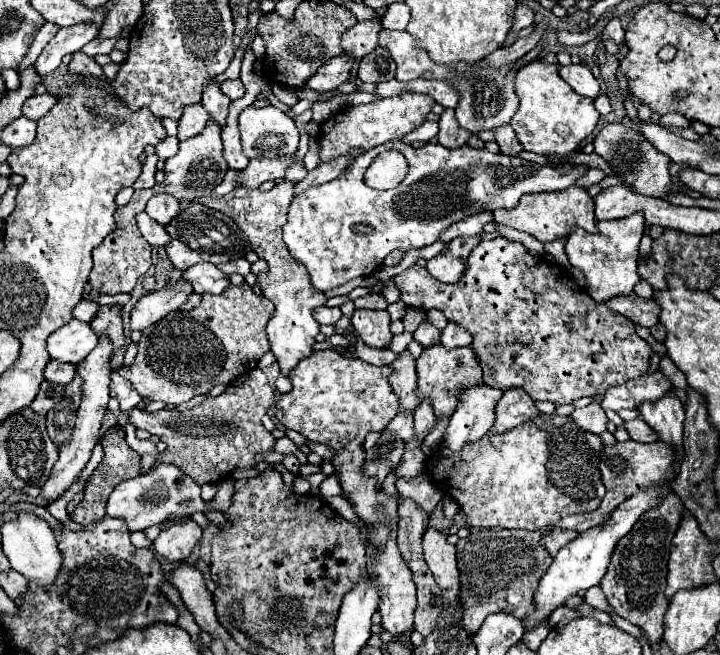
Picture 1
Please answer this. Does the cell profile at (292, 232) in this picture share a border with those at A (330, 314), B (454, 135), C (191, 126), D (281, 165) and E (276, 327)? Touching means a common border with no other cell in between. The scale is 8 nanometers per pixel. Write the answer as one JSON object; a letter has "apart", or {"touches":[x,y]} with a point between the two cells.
{"A":"apart","B":{"touches":[450,148]},"C":"apart","D":"apart","E":{"touches":[292,254]}}

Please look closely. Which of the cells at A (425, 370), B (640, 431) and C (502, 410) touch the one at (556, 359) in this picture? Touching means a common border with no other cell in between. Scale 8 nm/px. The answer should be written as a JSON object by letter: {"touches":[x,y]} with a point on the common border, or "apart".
{"A":{"touches":[476,358]},"B":"apart","C":{"touches":[523,390]}}

